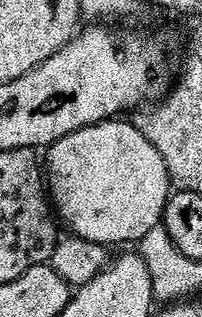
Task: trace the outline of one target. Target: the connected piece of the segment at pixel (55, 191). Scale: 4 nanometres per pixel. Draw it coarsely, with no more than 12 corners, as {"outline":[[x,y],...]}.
{"outline":[[129,120],[49,146],[73,236],[130,247],[163,224],[168,167]]}

